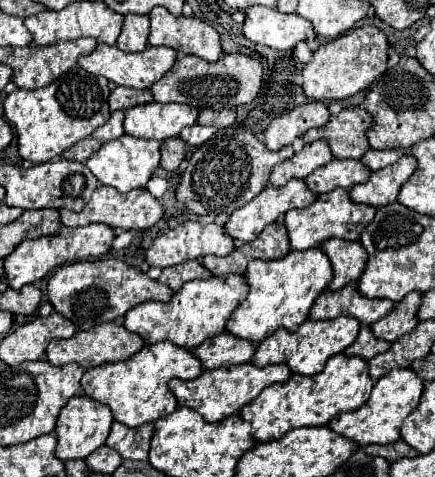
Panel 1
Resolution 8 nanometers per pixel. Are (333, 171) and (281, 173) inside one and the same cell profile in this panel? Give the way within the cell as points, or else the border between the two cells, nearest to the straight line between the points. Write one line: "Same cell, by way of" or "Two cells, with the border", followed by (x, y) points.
Two cells, with the border (304, 179), (314, 170), (328, 164), (333, 157)

